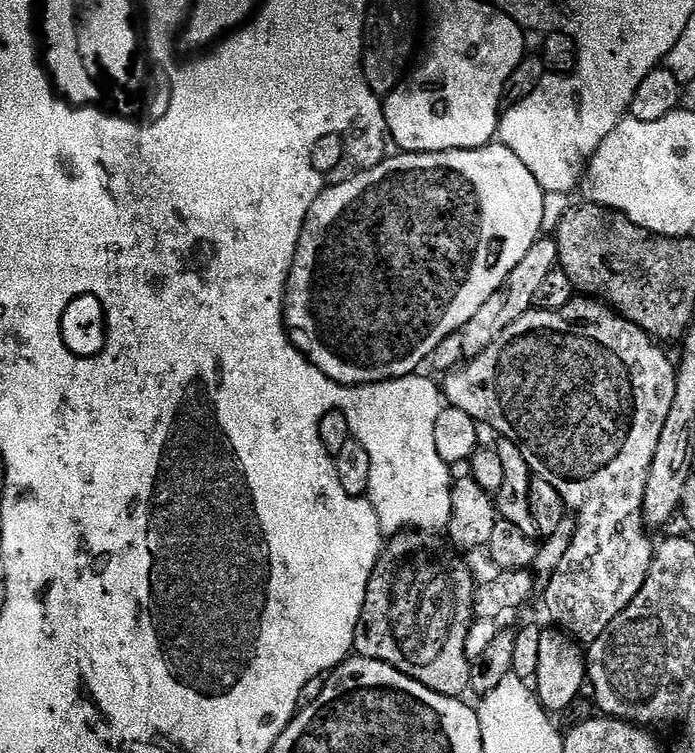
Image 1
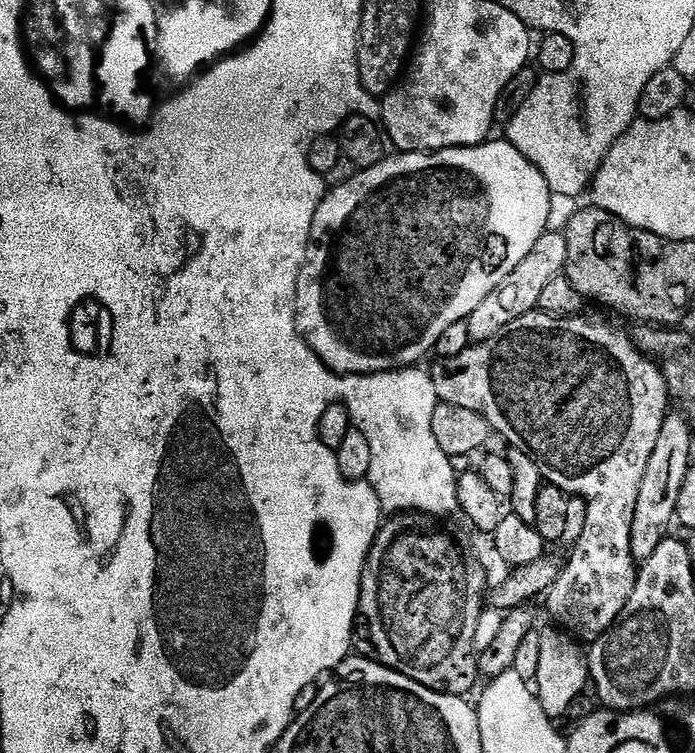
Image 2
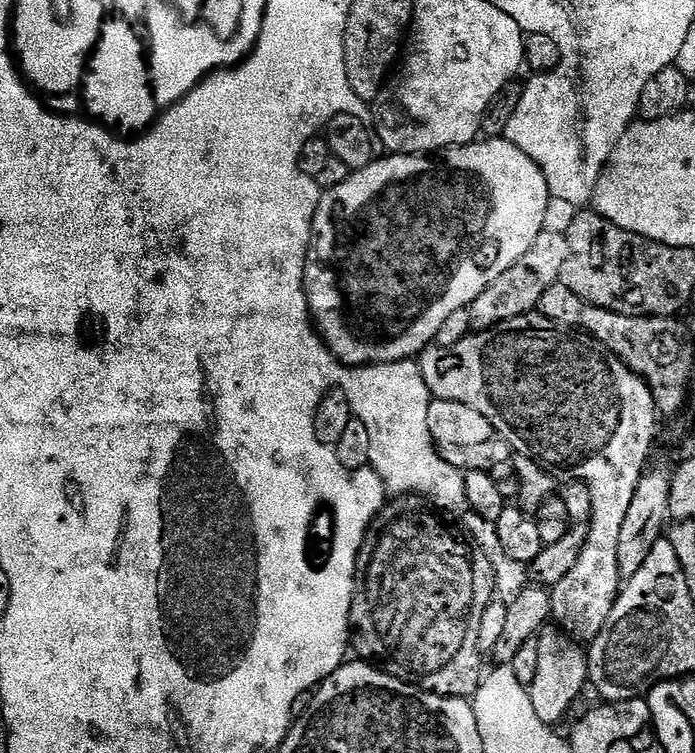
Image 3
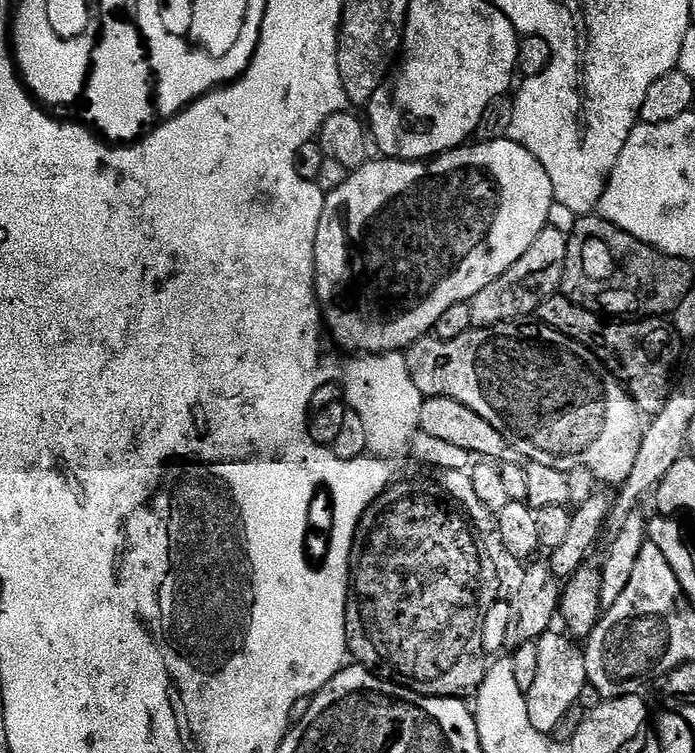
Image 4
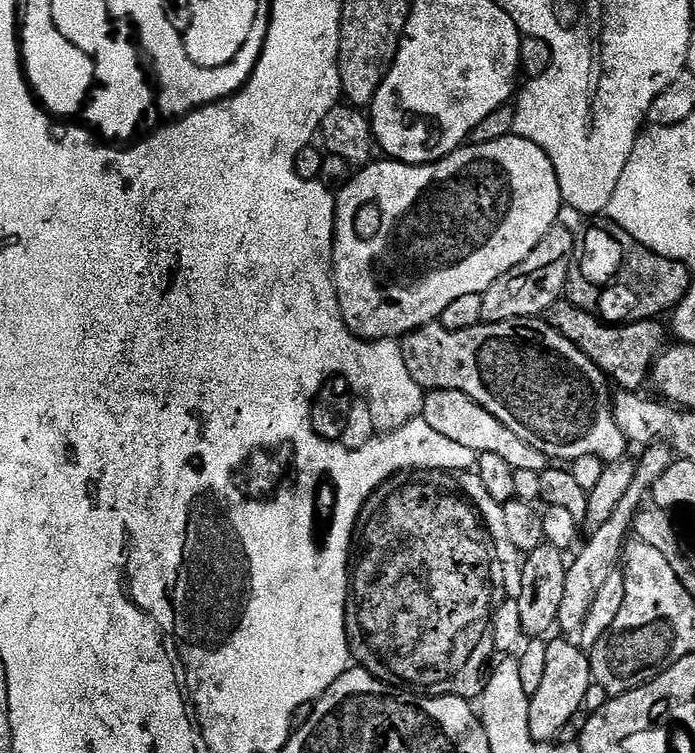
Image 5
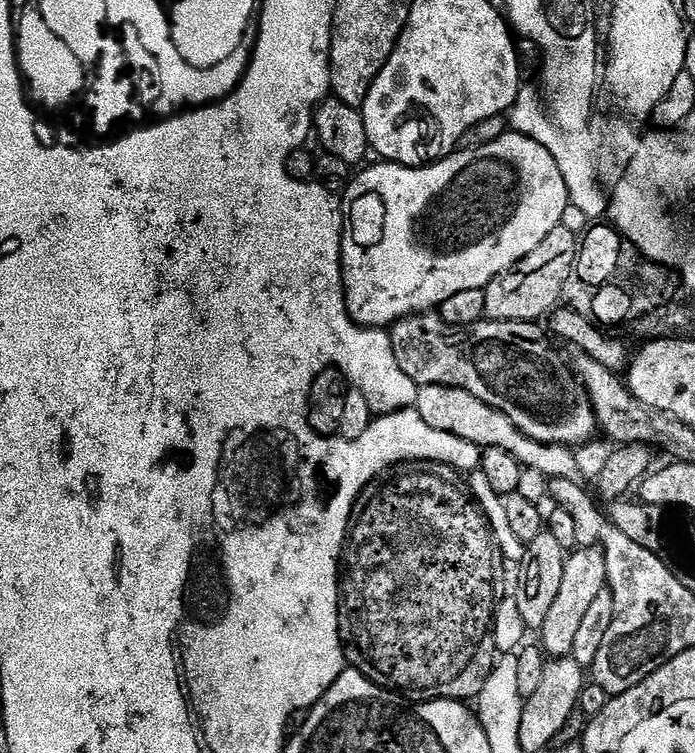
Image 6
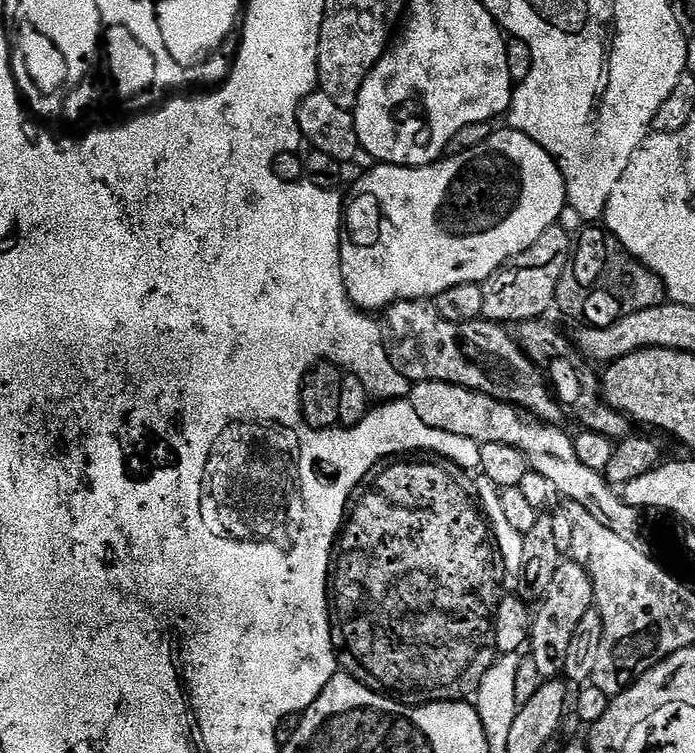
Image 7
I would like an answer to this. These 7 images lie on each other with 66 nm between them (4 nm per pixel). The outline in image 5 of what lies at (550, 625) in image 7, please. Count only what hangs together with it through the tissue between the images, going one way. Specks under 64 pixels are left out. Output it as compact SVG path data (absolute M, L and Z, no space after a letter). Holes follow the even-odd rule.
M662 444L645 447L641 452L644 453L636 460L636 473L634 480L630 482L630 490L626 490L626 498L618 502L618 510L610 514L610 522L591 533L592 537L585 542L584 549L576 556L576 561L567 565L565 594L562 595L562 606L556 620L559 630L561 628L564 631L561 633L579 633L580 627L586 622L586 614L590 614L590 606L594 606L594 598L598 598L598 590L602 590L606 578L610 578L610 574L617 571L618 561L630 536L630 525L635 521L637 512L641 511L643 504L640 503L646 500L646 494L651 493L658 478L662 478L662 474L666 474L666 470L674 462L672 449Z

